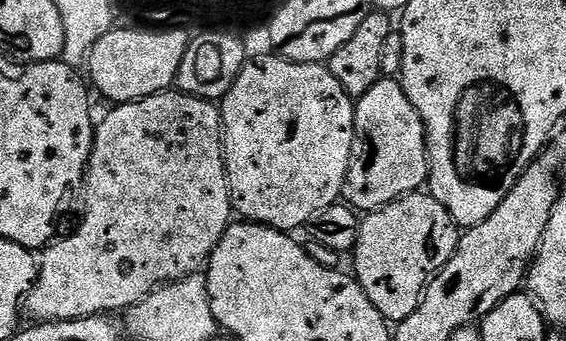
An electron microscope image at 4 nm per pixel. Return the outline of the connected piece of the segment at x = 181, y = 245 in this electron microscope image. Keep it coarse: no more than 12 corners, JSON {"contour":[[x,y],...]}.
{"contour":[[178,90],[95,129],[35,322],[130,310],[233,223],[223,117]]}

